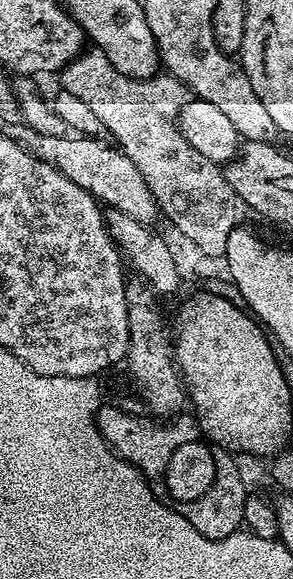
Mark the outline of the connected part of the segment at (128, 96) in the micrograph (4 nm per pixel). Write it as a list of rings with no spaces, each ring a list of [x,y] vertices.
[[[97,48],[81,51],[80,55],[61,69],[58,79],[63,91],[82,99],[82,102],[96,114],[102,121],[105,131],[110,136],[112,134],[111,139],[115,145],[138,167],[156,200],[161,215],[170,220],[168,222],[171,227],[189,237],[207,256],[225,257],[232,230],[246,214],[248,215],[248,207],[226,181],[223,169],[210,162],[204,154],[199,153],[181,134],[176,121],[180,110],[190,99],[185,85],[167,72],[156,73],[148,79],[132,79],[121,71],[115,70],[114,66],[110,65],[110,60],[106,58],[106,54],[102,54]]]

